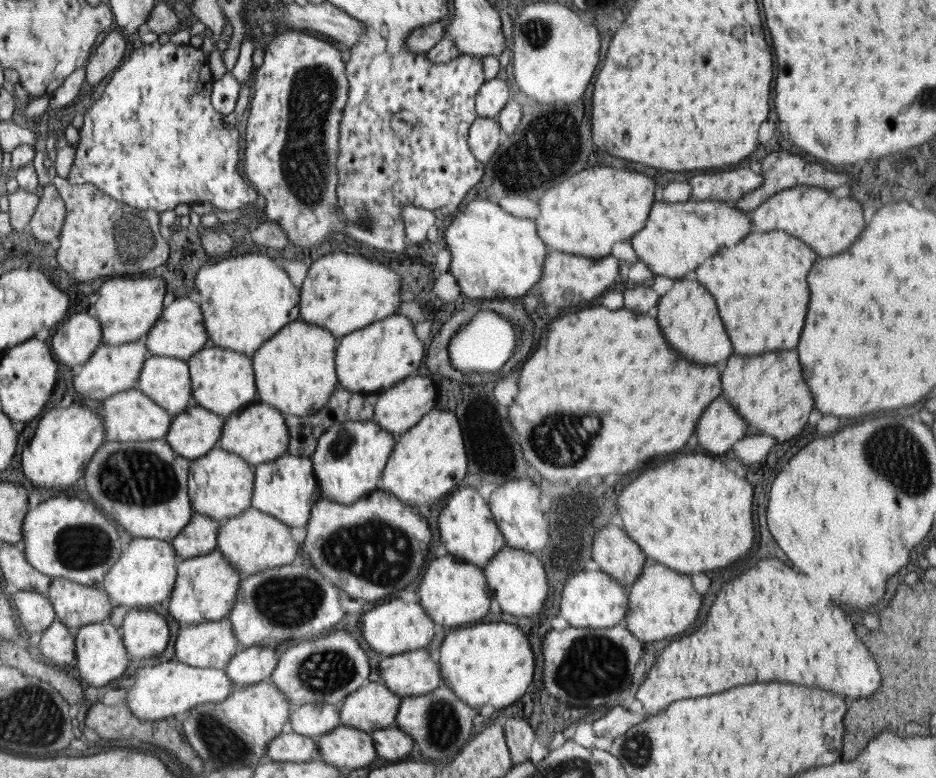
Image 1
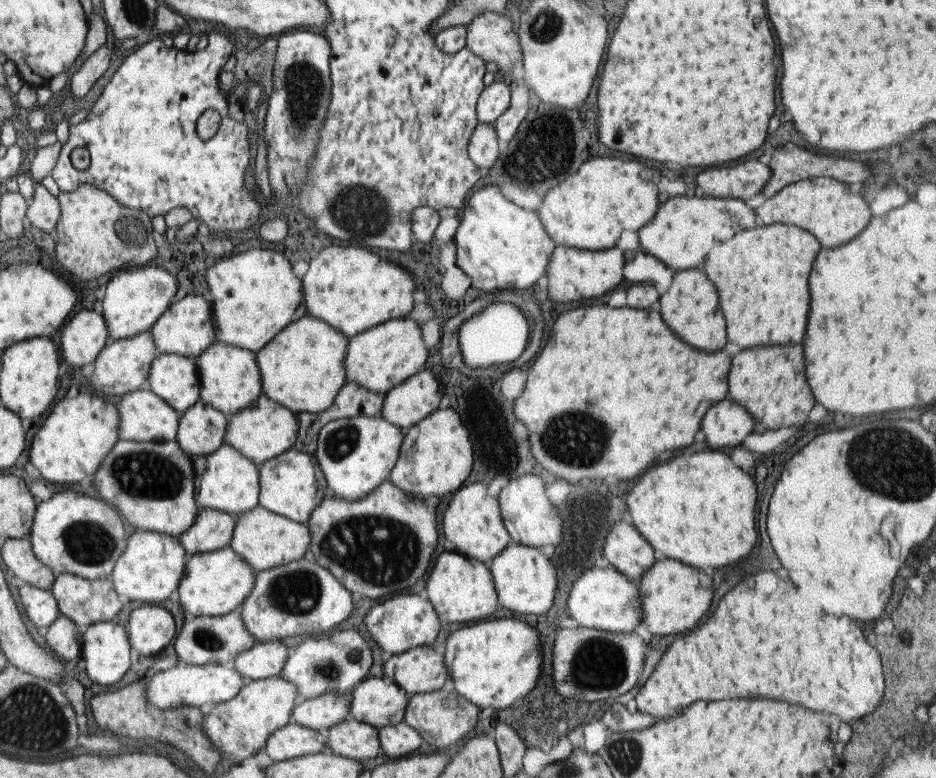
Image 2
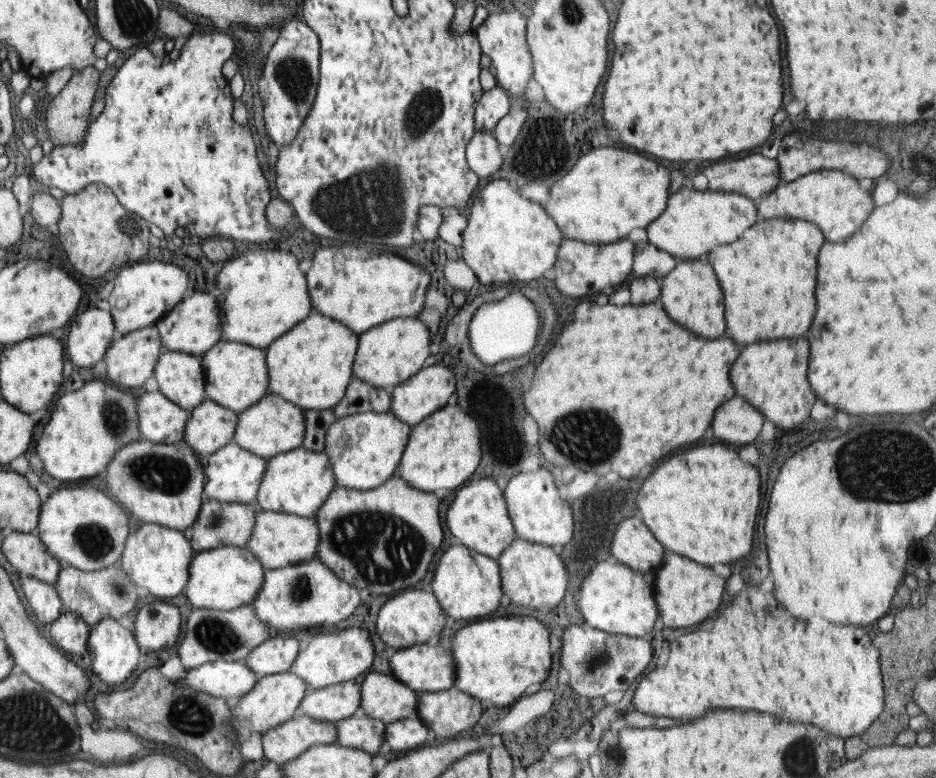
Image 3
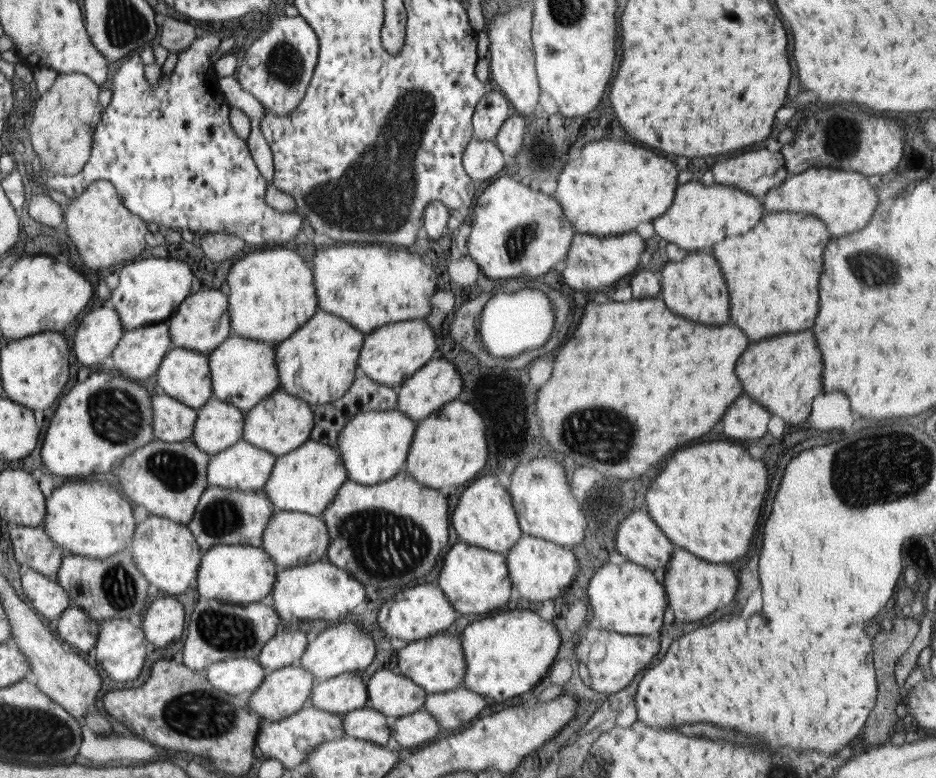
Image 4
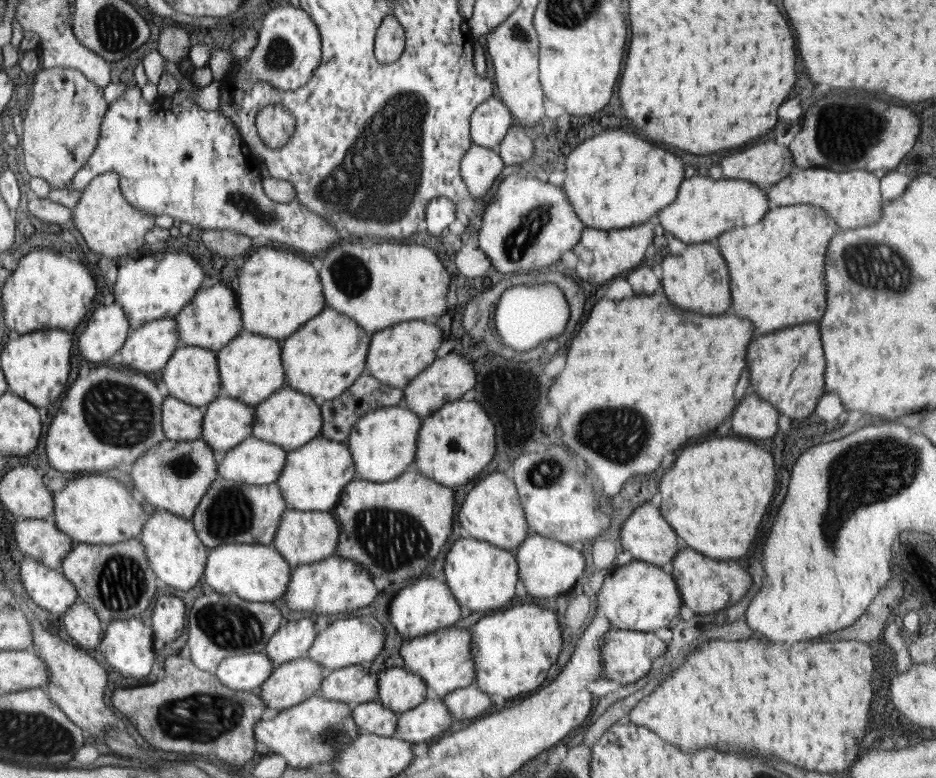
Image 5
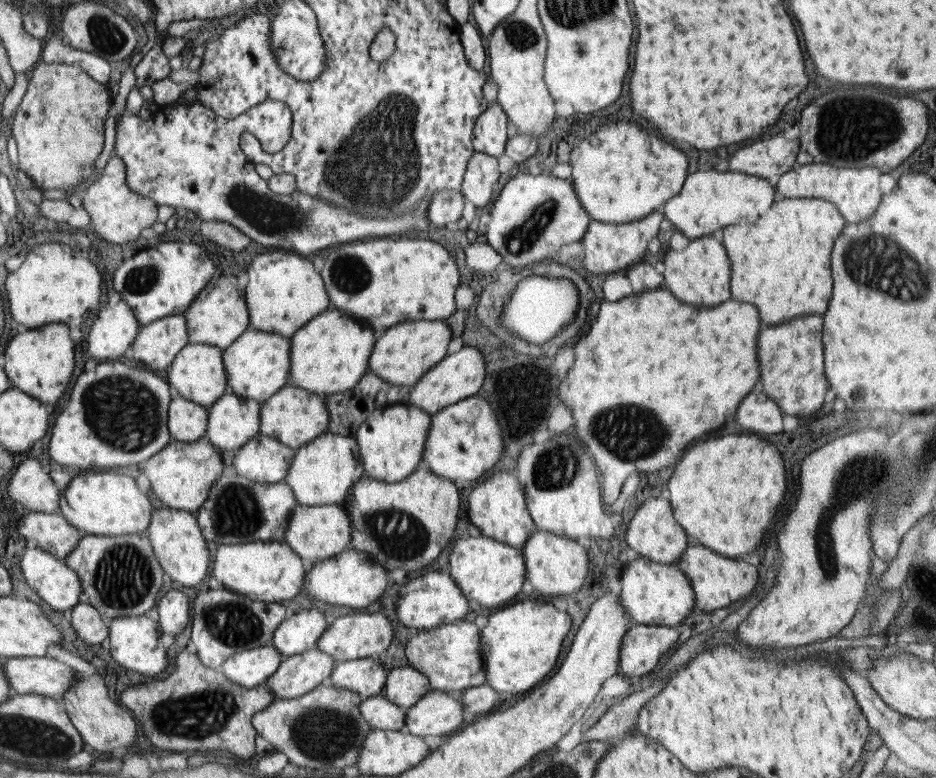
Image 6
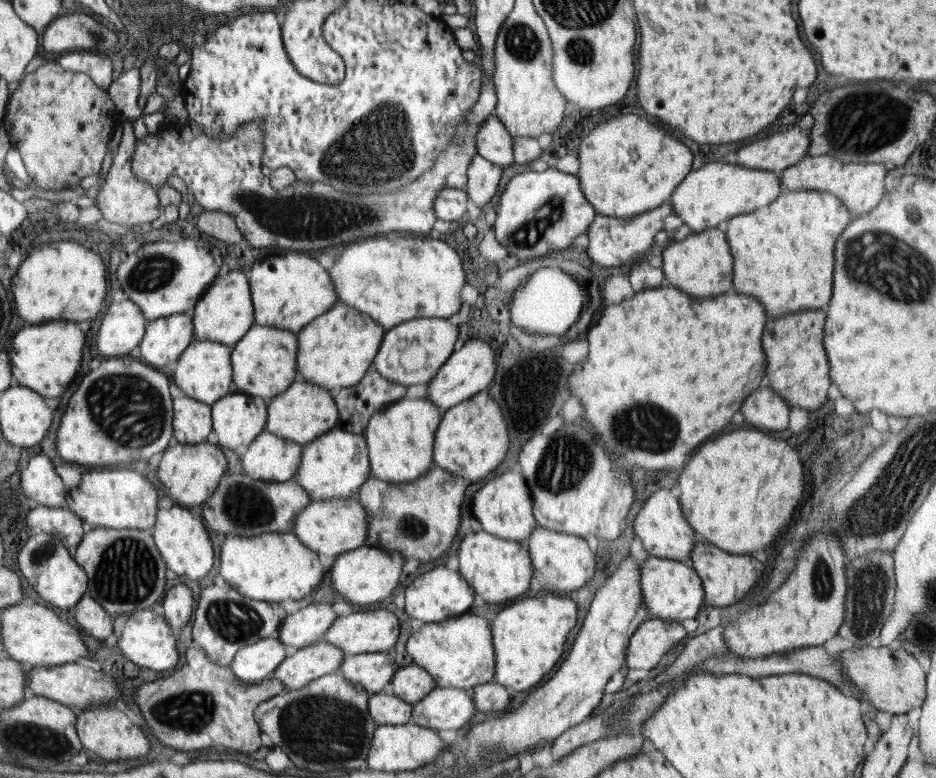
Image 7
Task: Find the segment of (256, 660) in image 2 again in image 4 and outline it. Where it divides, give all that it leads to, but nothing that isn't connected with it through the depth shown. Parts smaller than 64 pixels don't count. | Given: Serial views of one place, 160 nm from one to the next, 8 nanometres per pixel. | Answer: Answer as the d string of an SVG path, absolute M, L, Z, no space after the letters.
M290 628L290 630L281 630L280 634L272 637L256 658L266 674L297 664L307 648L306 635L307 628L306 630Z

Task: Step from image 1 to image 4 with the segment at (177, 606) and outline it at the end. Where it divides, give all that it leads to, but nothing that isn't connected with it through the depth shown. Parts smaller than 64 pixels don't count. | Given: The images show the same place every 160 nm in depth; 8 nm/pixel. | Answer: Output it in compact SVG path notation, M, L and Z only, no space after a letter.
M217 545L205 552L199 577L198 592L210 600L224 603L249 604L266 601L278 580L279 569L271 561L268 552L249 545Z

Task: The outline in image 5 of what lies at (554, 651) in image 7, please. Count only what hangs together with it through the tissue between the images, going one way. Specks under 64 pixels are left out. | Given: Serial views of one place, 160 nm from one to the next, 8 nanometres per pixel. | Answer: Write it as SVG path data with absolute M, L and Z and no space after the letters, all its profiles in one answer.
M532 604L514 606L478 620L472 626L471 637L475 684L490 696L496 694L507 699L524 692L534 692L546 680L562 650L558 616L553 610Z

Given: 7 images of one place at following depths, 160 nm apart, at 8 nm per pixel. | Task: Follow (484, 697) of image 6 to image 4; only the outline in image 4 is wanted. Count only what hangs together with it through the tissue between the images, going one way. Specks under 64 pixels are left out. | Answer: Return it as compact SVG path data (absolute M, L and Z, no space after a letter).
M460 686L443 693L427 693L423 709L436 719L440 727L454 730L470 720L474 721L488 706L487 701L488 698L482 698L465 686Z

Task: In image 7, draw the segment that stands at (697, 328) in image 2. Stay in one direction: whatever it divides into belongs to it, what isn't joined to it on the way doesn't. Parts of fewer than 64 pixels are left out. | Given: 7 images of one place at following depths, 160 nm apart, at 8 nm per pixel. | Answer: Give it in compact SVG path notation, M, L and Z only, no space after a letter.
M714 228L692 233L685 239L670 242L662 249L665 283L678 286L680 290L694 296L718 296L732 288L733 256L725 233Z

